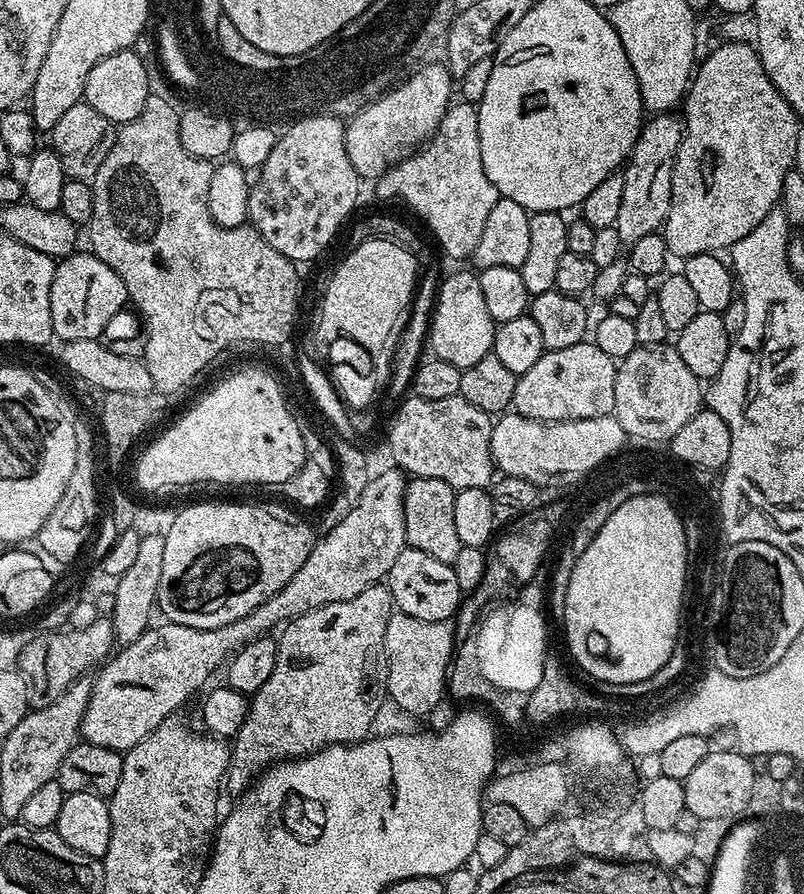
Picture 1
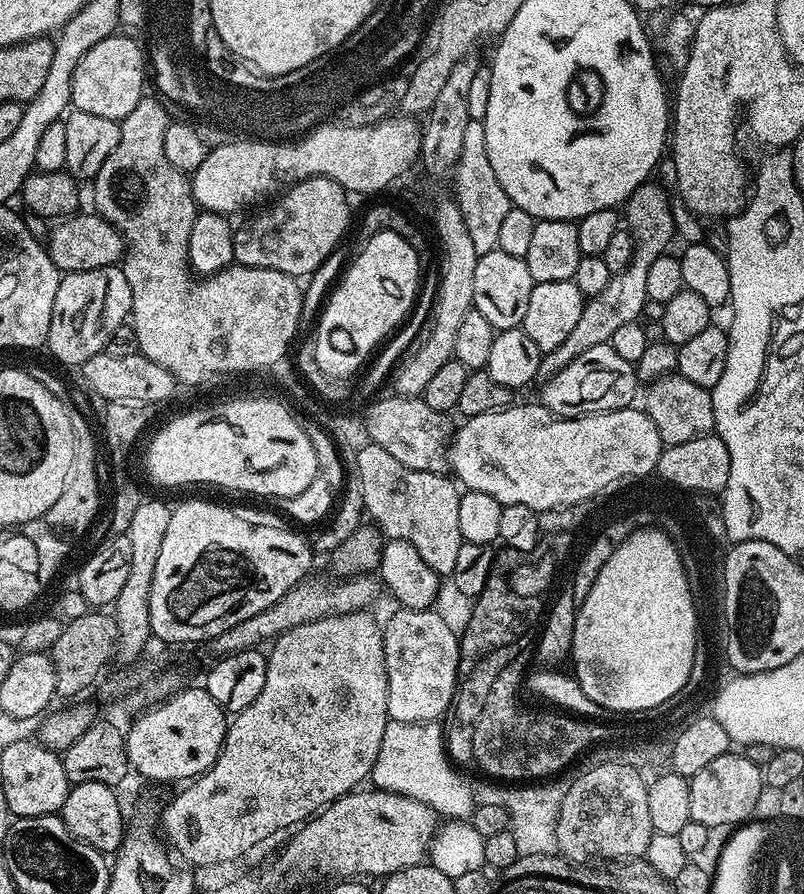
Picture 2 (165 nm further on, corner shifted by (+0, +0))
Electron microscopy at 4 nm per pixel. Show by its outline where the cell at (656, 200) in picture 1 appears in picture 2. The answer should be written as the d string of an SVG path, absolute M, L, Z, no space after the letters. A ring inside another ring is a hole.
M655 182L638 186L634 194L626 202L626 228L634 237L634 255L632 263L621 272L613 275L611 282L602 290L602 294L585 299L582 318L578 318L578 326L570 330L570 335L558 346L558 350L541 355L538 366L538 377L541 381L554 378L558 370L562 370L578 354L586 354L590 346L607 344L614 338L614 333L626 322L637 322L643 314L643 306L649 300L646 294L646 270L650 270L650 262L665 255L669 251L668 243L676 232L676 220L672 217L672 208L668 205L668 196Z

